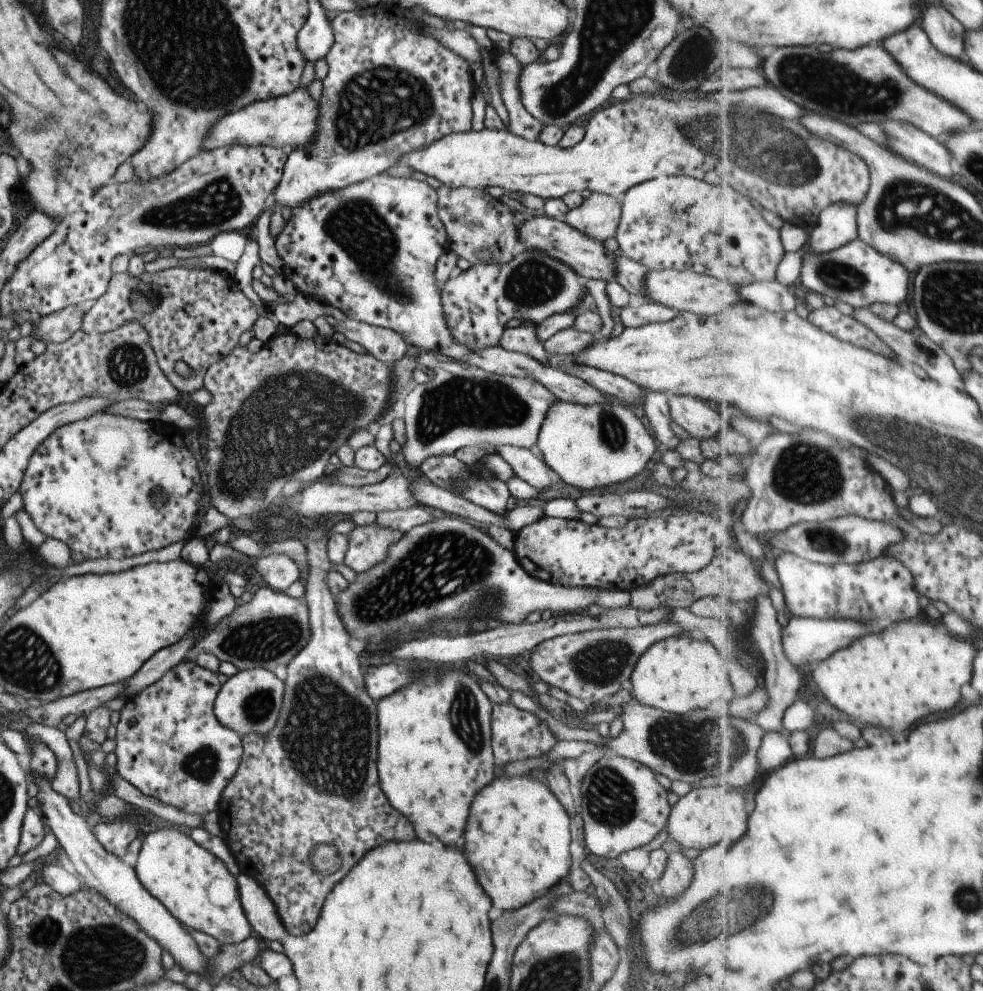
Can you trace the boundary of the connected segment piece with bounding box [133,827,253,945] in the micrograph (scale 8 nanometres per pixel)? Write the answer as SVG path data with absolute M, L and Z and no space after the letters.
M161 828L155 832L141 836L141 846L133 867L139 884L158 900L173 918L177 918L182 926L191 930L199 930L215 938L218 944L232 945L240 943L247 937L251 937L253 930L242 913L242 906L238 899L235 879L223 862L216 856L208 853L203 847L197 846L191 838L181 834L175 828Z

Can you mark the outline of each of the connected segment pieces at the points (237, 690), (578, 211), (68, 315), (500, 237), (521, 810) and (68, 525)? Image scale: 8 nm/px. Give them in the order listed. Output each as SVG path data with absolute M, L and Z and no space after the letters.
M265 669L237 671L220 685L212 704L217 722L238 735L267 734L273 728L282 703L284 682Z
M591 193L577 208L568 209L562 220L581 234L603 243L616 233L619 217L620 203L616 198Z
M69 305L43 317L37 324L34 339L47 343L60 343L67 340L81 326L86 307Z
M441 186L436 190L436 211L446 232L447 250L467 260L474 267L479 263L503 264L524 250L516 237L516 225L509 210L516 206L506 197L500 199L483 194L481 189Z
M530 774L499 778L489 782L487 788L479 790L471 802L463 840L465 858L475 872L477 882L487 892L491 904L499 910L517 910L519 906L543 896L543 892L546 893L551 886L563 880L571 869L569 818L559 802L555 802L547 786L538 779L533 779Z
M95 413L84 419L76 420L71 424L58 426L51 434L42 440L32 455L29 456L27 466L22 472L21 484L18 488L21 499L21 510L27 512L33 526L47 538L61 540L73 554L81 554L85 558L127 558L133 554L143 554L149 550L165 548L167 544L183 540L188 533L192 534L196 528L199 516L199 502L201 502L201 480L197 470L197 460L183 441L183 431L173 425L162 423L159 420L144 421L115 413Z

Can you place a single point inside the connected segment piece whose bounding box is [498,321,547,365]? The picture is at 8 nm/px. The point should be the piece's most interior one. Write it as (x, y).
(521, 339)

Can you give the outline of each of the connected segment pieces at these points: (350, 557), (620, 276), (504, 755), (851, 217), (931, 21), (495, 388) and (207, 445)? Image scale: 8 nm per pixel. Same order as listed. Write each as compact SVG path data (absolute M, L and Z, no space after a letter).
M371 523L356 526L349 533L342 563L355 572L362 573L379 564L387 556L387 550L405 533Z
M617 251L613 254L615 254L612 256L614 268L613 281L617 282L621 288L624 288L628 294L644 297L642 280L647 269Z
M511 703L492 705L490 712L490 748L495 764L507 764L515 760L537 758L547 752L557 738L551 735L549 728L531 712L521 710Z
M839 203L822 210L818 226L810 234L807 250L825 254L859 237L859 207L856 203Z
M929 4L923 10L923 26L941 52L967 61L963 36L966 28L949 10L941 4Z
M416 350L416 364L429 369L430 378L403 397L404 436L399 445L405 464L411 468L419 468L427 457L453 455L461 446L487 443L529 448L535 444L546 410L557 400L534 380L441 363L429 351Z
M291 331L285 333L275 333L265 342L260 350L252 354L246 348L238 348L237 346L219 362L213 363L207 367L206 373L203 375L203 382L205 390L211 394L211 400L203 408L203 416L205 417L203 423L203 436L200 440L202 456L207 460L207 488L209 494L205 494L205 504L215 506L219 513L227 514L227 518L257 518L259 514L263 514L265 508L269 504L281 504L281 488L285 480L290 479L299 484L299 482L309 482L309 480L325 479L330 474L331 467L327 459L335 452L340 444L345 443L345 440L353 430L366 428L370 431L375 430L371 428L371 424L376 424L376 420L380 420L380 416L386 406L386 400L390 397L390 390L392 389L392 375L390 374L392 364L385 364L384 362L375 360L369 354L359 354L344 347L343 344L335 338L322 338L316 334L313 338L301 340L295 336Z

